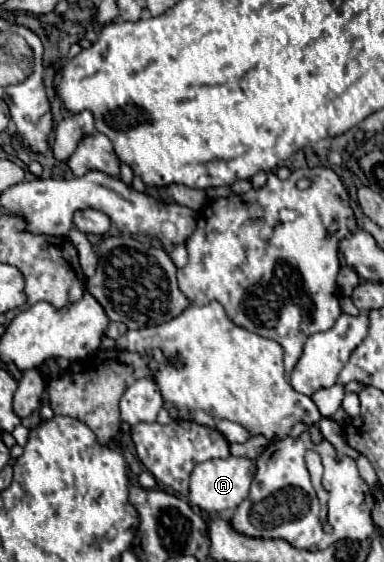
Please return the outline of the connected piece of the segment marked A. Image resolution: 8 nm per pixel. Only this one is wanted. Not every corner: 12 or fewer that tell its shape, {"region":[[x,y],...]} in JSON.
{"region":[[229,456],[191,472],[189,500],[205,512],[249,496],[255,462]]}

